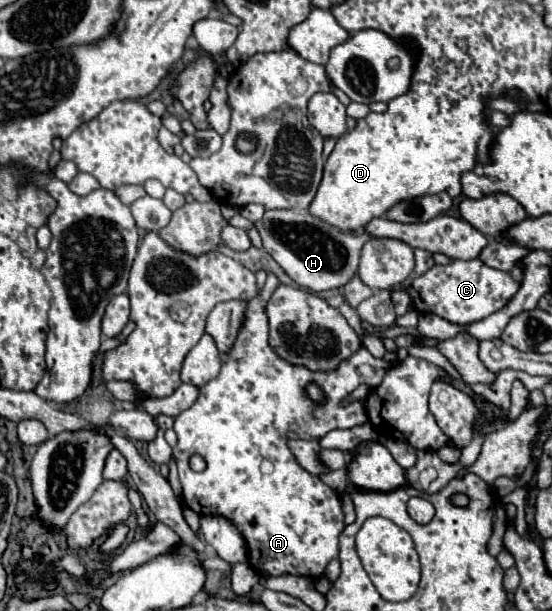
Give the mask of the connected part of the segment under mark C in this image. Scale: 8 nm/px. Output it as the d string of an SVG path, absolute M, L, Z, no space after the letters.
M470 259L470 261L450 261L448 265L434 265L420 277L412 277L412 281L406 287L406 293L412 299L412 307L420 313L434 313L442 319L448 319L456 325L468 325L474 321L480 321L496 311L500 311L520 289L520 283L514 281L514 277L506 271L498 271L492 267L486 267L480 259Z

